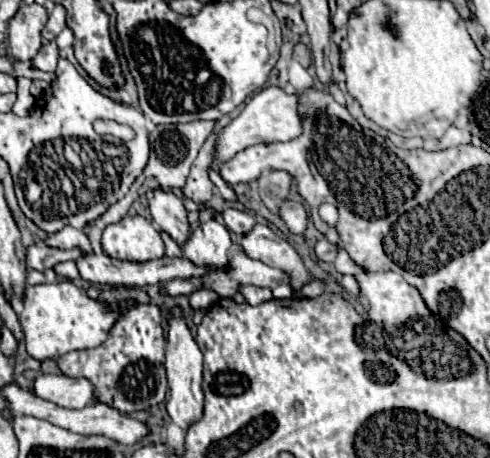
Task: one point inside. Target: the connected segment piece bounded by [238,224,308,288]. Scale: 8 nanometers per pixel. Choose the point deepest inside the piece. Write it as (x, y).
(273, 251)

